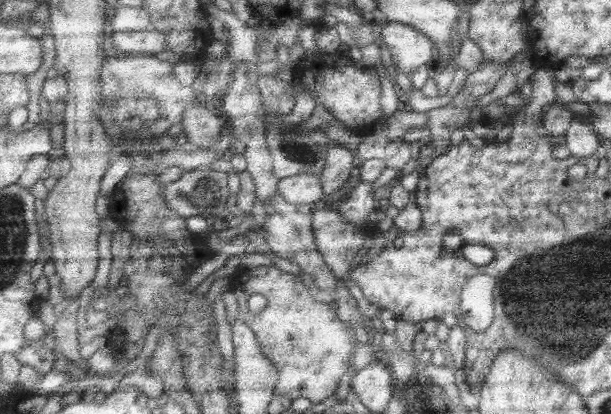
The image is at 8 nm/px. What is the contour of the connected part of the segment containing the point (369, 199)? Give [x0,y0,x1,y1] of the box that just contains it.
[337,183,377,229]

